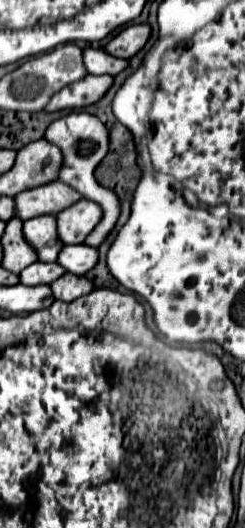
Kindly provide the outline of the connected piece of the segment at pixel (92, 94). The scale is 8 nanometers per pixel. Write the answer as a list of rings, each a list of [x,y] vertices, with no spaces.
[[[88,74],[84,80],[78,80],[76,84],[70,84],[68,88],[62,88],[52,100],[48,102],[48,112],[56,110],[76,110],[96,104],[104,94],[112,88],[114,78],[112,76],[92,76]]]

